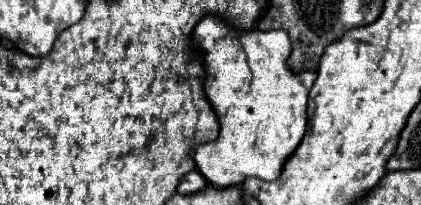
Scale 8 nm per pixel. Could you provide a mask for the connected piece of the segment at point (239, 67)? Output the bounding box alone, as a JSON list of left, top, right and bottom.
[191,16,315,188]

